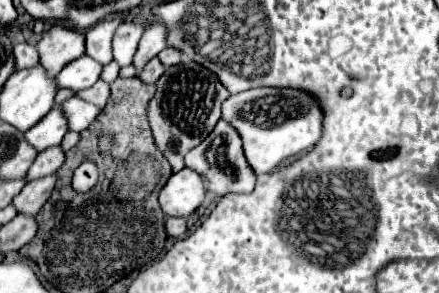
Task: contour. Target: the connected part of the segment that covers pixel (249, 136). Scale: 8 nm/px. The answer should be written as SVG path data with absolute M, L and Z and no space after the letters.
M260 87L230 95L222 103L222 119L242 137L244 157L256 175L270 173L300 151L312 149L322 135L322 111L318 103L308 93L296 89Z

